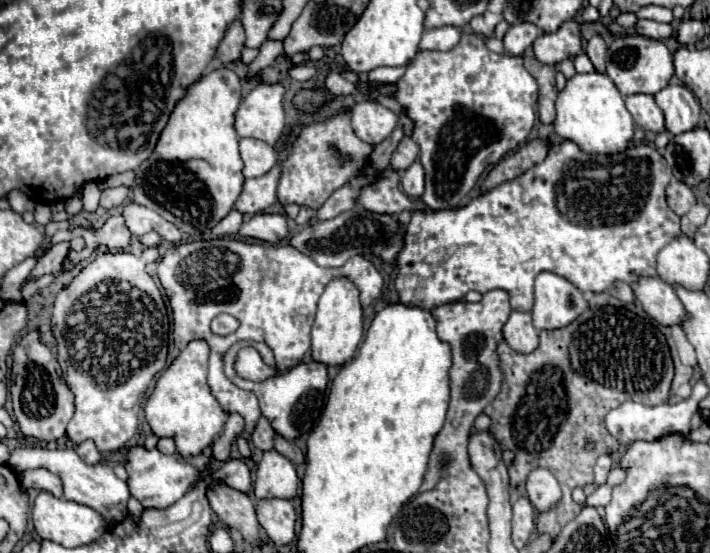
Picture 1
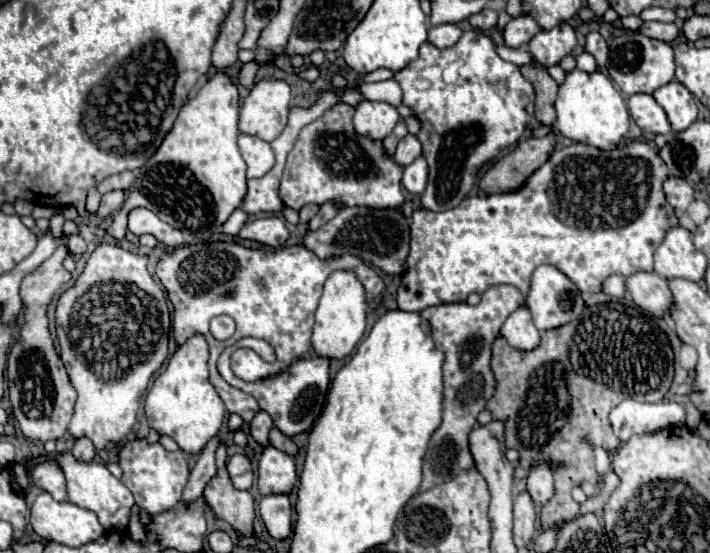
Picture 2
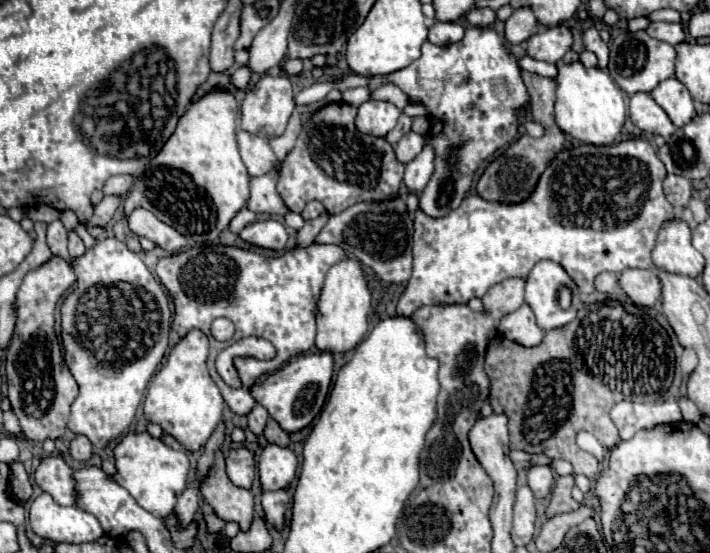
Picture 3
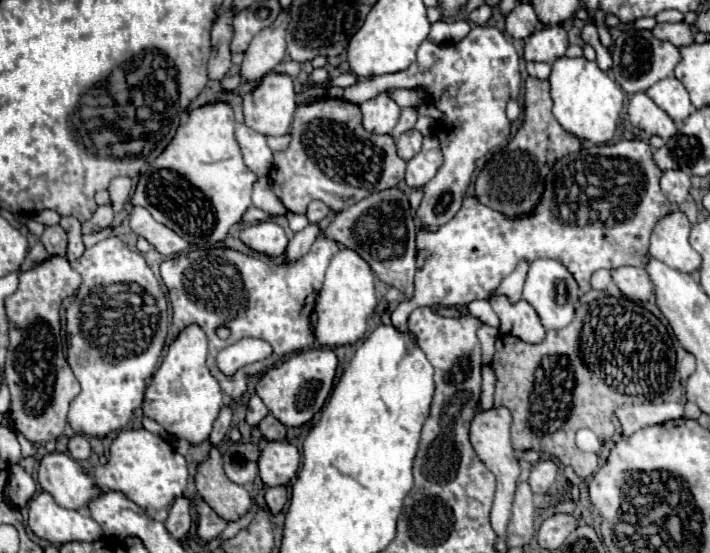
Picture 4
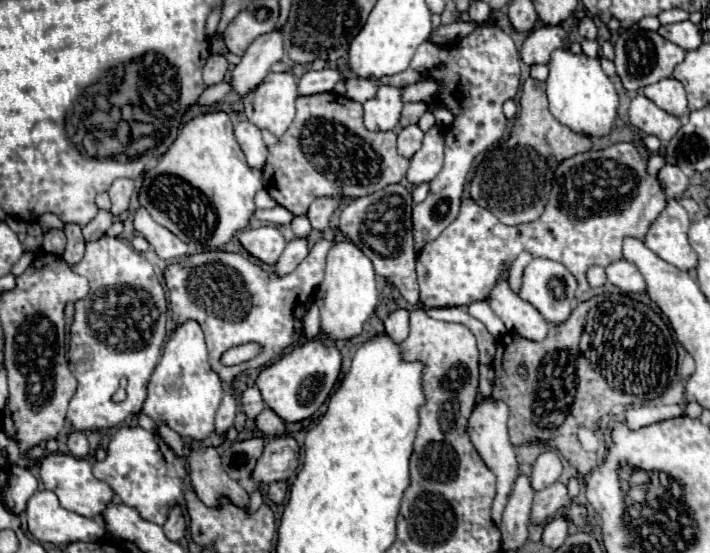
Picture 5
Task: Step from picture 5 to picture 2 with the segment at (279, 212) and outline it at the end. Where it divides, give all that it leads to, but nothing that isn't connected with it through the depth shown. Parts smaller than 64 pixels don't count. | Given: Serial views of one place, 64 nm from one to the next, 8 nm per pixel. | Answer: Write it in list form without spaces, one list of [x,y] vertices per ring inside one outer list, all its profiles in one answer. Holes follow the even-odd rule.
[[[236,208],[236,212],[232,212],[232,216],[226,220],[222,232],[230,234],[230,236],[236,236],[236,234],[242,230],[242,226],[248,222],[248,218],[250,218],[250,216],[248,216],[242,208]]]

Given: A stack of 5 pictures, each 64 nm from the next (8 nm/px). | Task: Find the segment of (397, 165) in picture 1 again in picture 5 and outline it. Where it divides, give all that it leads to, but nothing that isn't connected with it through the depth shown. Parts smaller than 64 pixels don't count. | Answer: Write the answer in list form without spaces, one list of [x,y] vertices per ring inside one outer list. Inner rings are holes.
[[[410,124],[402,128],[398,134],[398,152],[406,158],[414,156],[422,146],[422,138],[424,138],[424,132],[418,128],[418,124]]]

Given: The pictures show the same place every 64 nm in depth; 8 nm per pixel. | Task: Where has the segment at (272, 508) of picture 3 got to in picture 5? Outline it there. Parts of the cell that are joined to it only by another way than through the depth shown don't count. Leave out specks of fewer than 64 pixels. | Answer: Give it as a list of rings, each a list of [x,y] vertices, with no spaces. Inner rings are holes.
[[[272,482],[270,488],[268,488],[268,498],[274,504],[280,504],[286,498],[286,490],[288,490],[288,484],[286,482]]]

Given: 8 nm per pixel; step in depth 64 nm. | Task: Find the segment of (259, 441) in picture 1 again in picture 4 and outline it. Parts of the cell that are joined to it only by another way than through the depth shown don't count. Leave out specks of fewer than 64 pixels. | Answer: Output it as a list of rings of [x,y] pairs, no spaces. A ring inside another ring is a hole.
[[[252,394],[248,398],[248,410],[246,410],[246,422],[250,426],[258,426],[258,422],[268,414],[266,404],[262,402],[262,398],[258,394]]]

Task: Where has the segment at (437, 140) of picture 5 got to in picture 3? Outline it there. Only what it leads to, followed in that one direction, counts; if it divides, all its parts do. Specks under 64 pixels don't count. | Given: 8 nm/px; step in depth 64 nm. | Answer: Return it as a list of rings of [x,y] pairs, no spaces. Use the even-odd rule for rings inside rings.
[[[426,144],[422,148],[422,152],[406,164],[406,174],[404,174],[404,184],[408,186],[410,192],[422,192],[424,186],[428,184],[428,180],[432,178],[434,172],[434,158],[436,152],[430,144]]]

